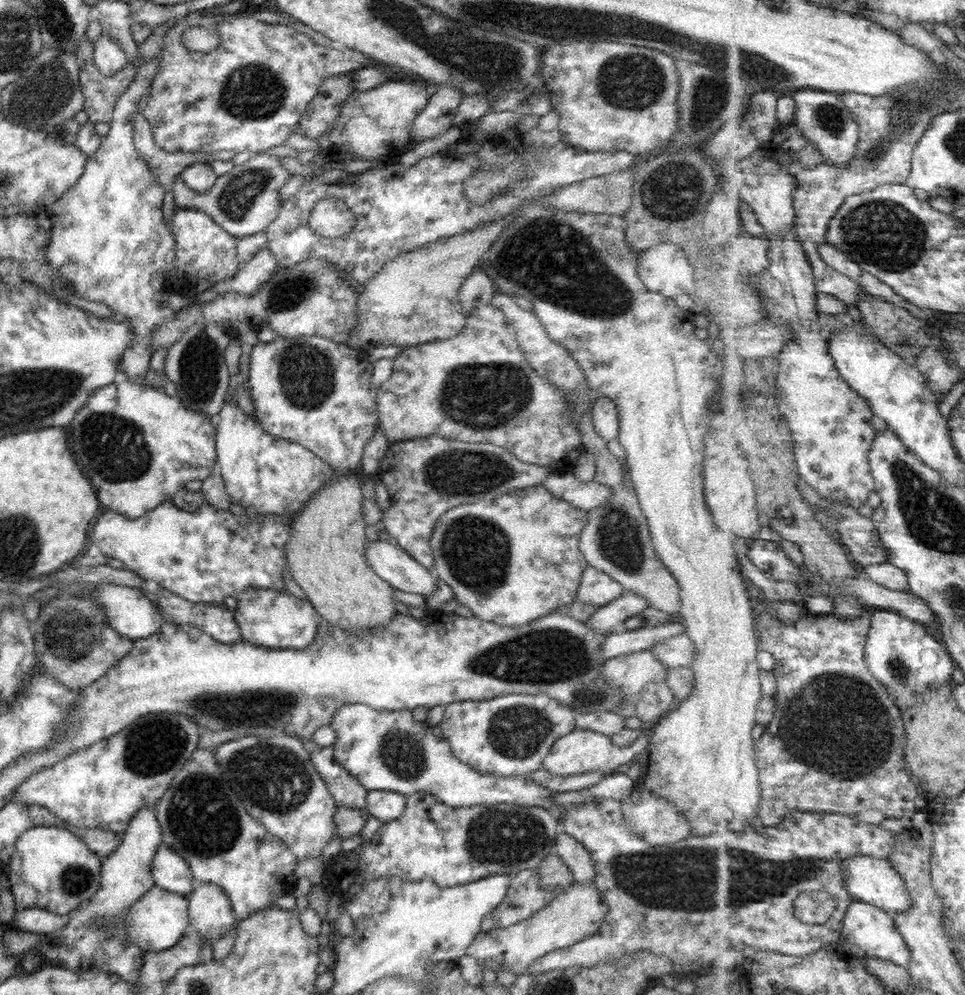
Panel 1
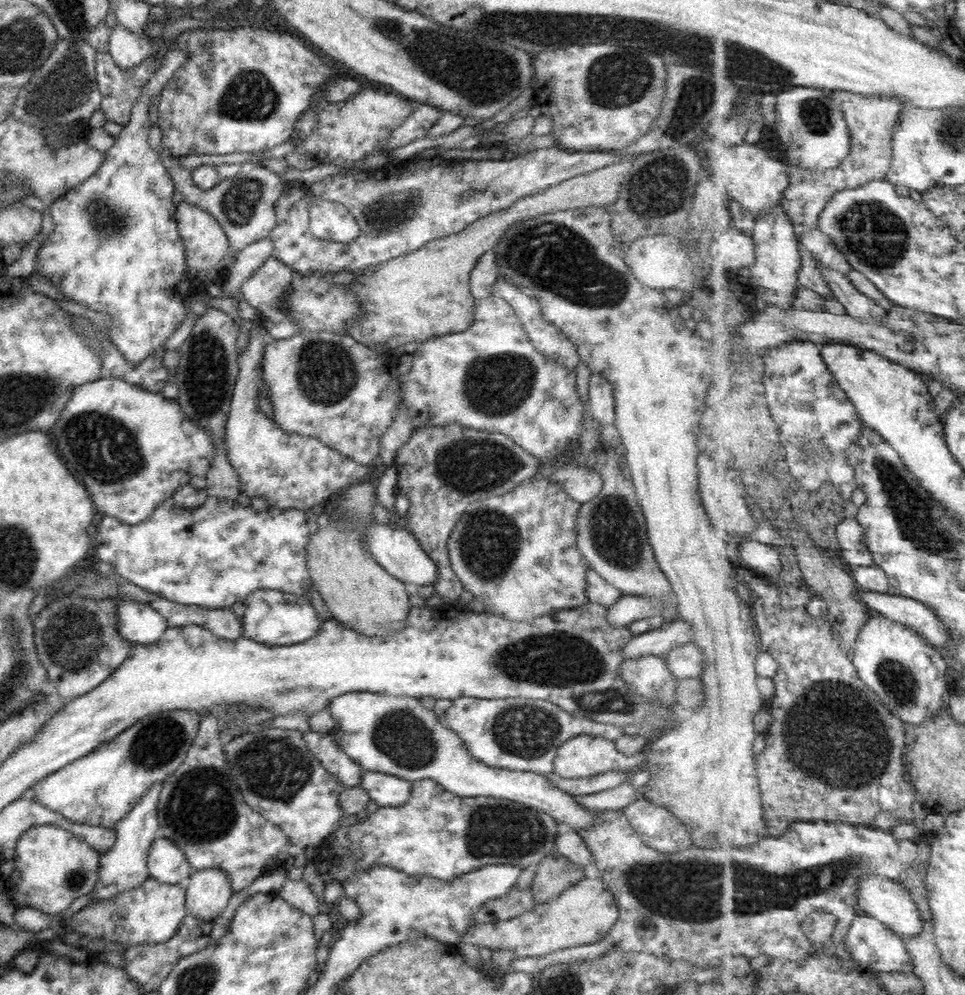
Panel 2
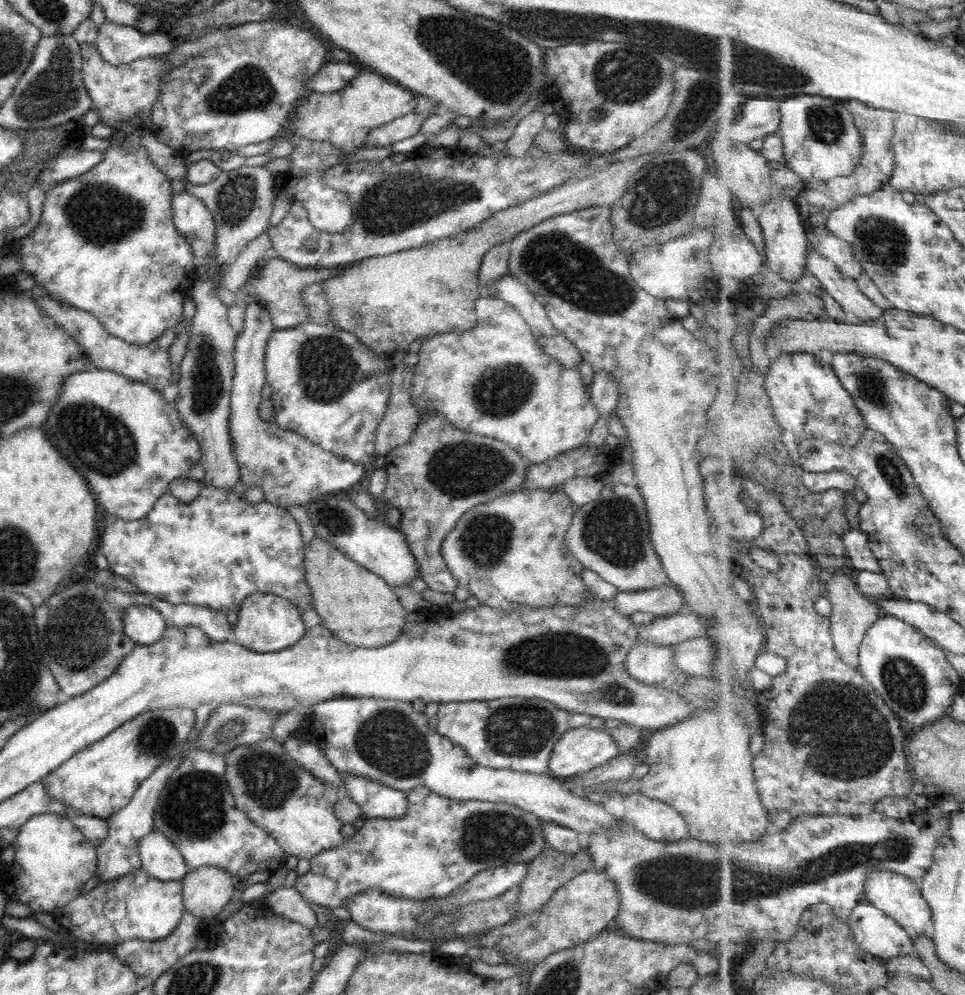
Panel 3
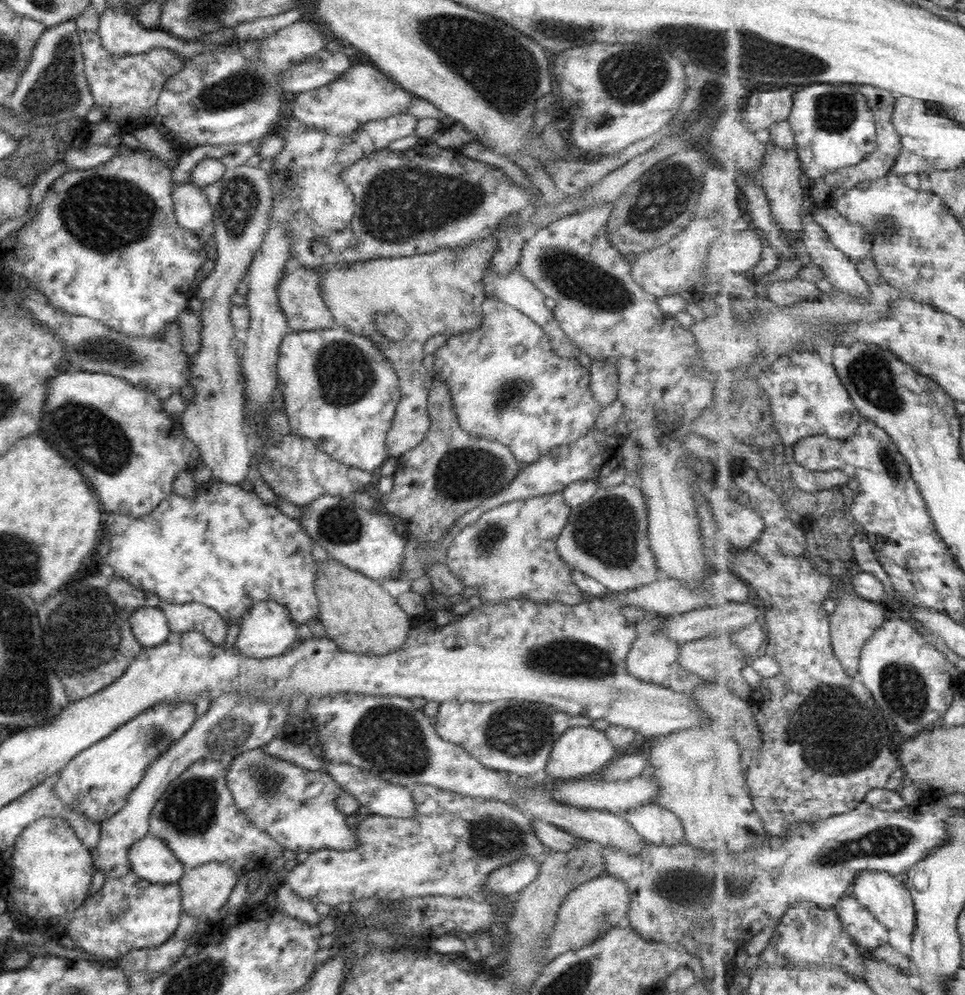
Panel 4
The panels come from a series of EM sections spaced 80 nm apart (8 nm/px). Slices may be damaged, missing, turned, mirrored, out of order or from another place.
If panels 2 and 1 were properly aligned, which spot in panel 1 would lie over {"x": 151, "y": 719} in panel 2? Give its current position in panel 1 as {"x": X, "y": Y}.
{"x": 149, "y": 717}

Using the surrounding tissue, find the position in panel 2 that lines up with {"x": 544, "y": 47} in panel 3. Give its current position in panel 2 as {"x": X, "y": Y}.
{"x": 537, "y": 52}

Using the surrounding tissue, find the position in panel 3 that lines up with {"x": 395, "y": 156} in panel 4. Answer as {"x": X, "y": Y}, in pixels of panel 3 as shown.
{"x": 393, "y": 157}

